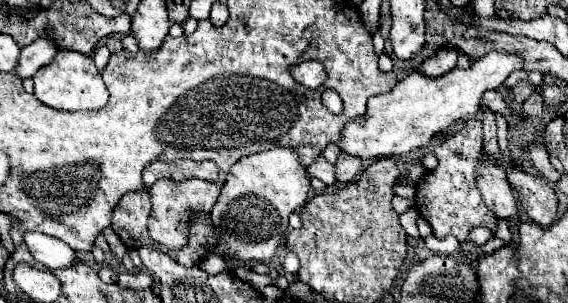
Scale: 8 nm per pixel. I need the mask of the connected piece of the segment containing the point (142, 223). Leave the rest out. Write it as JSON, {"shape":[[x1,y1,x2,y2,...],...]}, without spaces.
{"shape":[[139,192,125,194,121,198,121,204,113,210,111,216,111,228,115,234,129,246,137,248,143,244,153,244,153,240,147,234,147,218,150,213,150,198,139,198]]}

